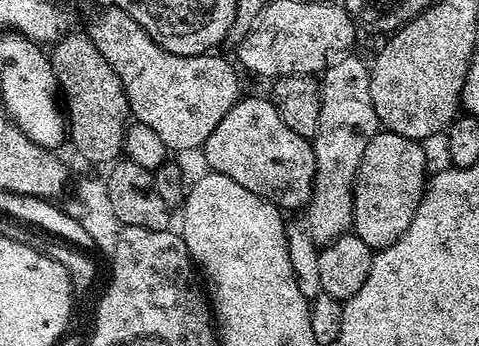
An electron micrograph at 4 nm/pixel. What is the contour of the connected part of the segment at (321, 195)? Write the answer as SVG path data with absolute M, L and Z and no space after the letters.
M338 56L320 75L320 128L312 140L314 147L314 191L310 202L304 207L304 221L312 236L315 246L321 248L334 242L341 234L347 233L354 224L354 179L358 176L358 165L364 156L364 148L370 138L380 133L376 108L372 108L372 92L370 91L370 68L358 58Z

